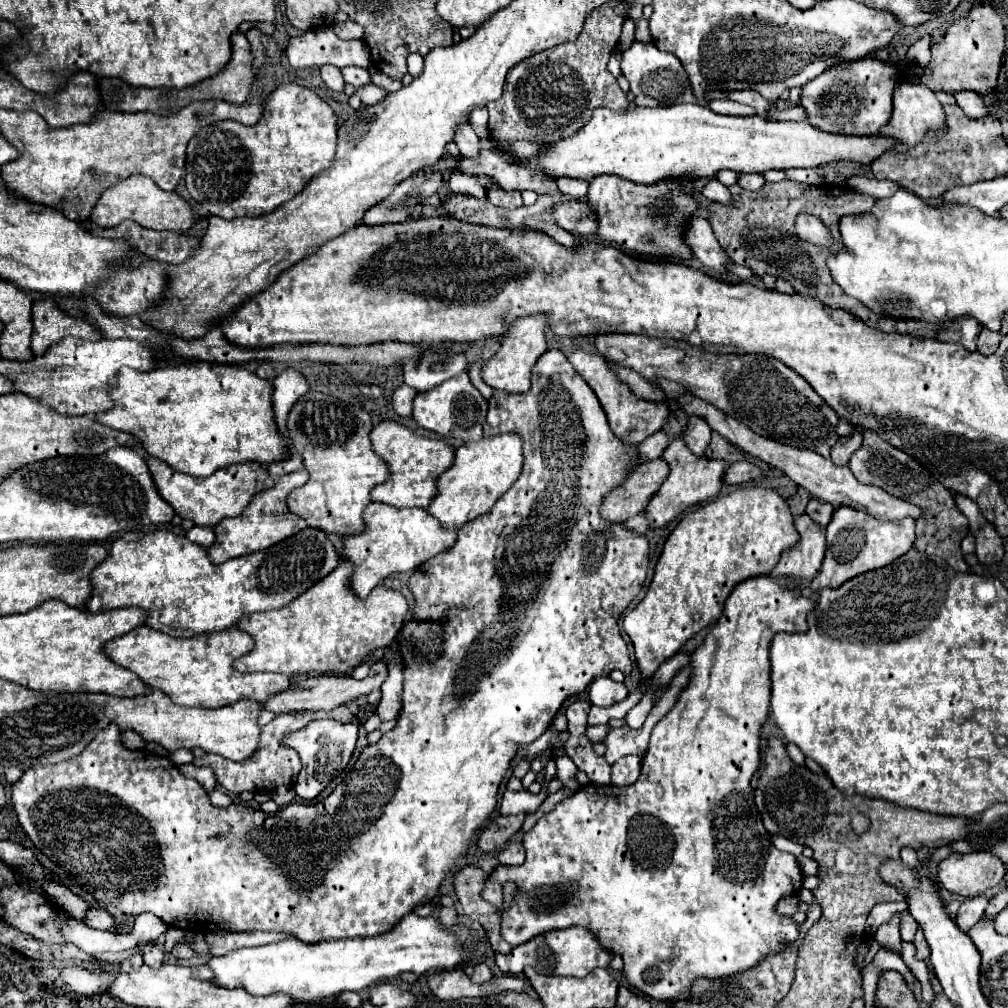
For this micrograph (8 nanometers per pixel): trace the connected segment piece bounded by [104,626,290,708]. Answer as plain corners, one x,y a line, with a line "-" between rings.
138,626
132,632
110,640
104,646
104,654
118,666
128,668
144,684
156,688
170,696
170,700
178,706
204,706
204,708
220,708
228,706
236,700
254,700
262,702
278,690
288,688
290,678
284,674
240,674
232,668
232,662
238,656
248,654
252,650
254,640
238,630
222,630
212,634
200,634
192,638
168,638
162,632
156,632
148,626

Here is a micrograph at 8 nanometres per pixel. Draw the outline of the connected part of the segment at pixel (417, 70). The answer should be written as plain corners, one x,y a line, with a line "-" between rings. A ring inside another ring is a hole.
410,54
408,56
408,72
412,74
412,78
420,76
422,74
422,68
424,68
424,60
420,54

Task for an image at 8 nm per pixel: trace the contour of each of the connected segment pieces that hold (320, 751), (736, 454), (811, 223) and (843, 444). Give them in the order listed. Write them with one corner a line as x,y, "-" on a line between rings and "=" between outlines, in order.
354,716
354,720
350,720
350,722
336,722
336,720
326,718
326,720
312,720
298,732
286,734
282,738
282,742
288,742
288,746
298,752
298,756
304,764
302,772
298,774
298,780
294,784
294,790
300,798
314,800
346,768
346,764
350,762
352,752
356,748
358,728
360,728
358,716
=
712,434
712,442
710,442
710,448
706,450
706,458
714,458
714,460
724,460
724,462
738,462
738,460
744,460
746,454
740,452
736,446
732,446
730,442
726,442
720,434
=
798,216
798,220
796,220
796,232
798,232
800,238
804,238
804,240
808,240
812,244
830,246
834,242
830,238
830,232
814,216
=
856,430
854,434
850,434
850,436
840,438
840,440
832,446
832,452
830,452
832,462
834,462
836,466
846,466
848,460
850,460
850,456
860,448
860,444
862,444
862,434
860,434
858,430

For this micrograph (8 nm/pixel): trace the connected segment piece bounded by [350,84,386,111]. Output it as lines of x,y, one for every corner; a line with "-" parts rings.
368,84
364,88
358,88
356,94
350,98
350,106
354,108
355,111
362,108
362,102
366,104
374,104
374,102
380,102
382,98
386,98
386,92
374,84

